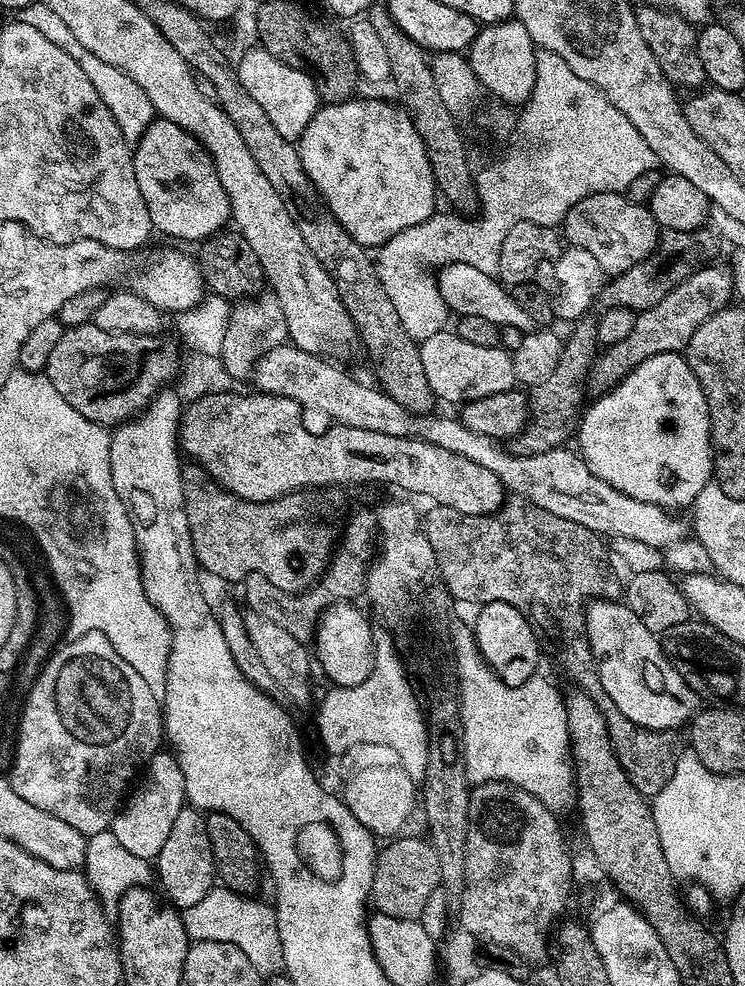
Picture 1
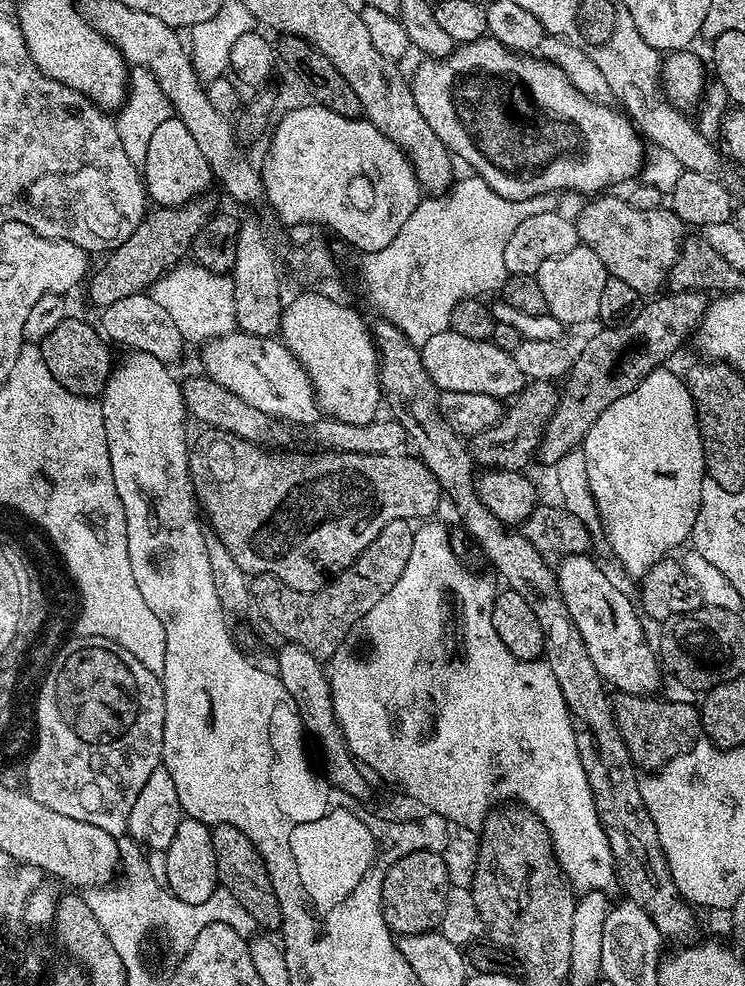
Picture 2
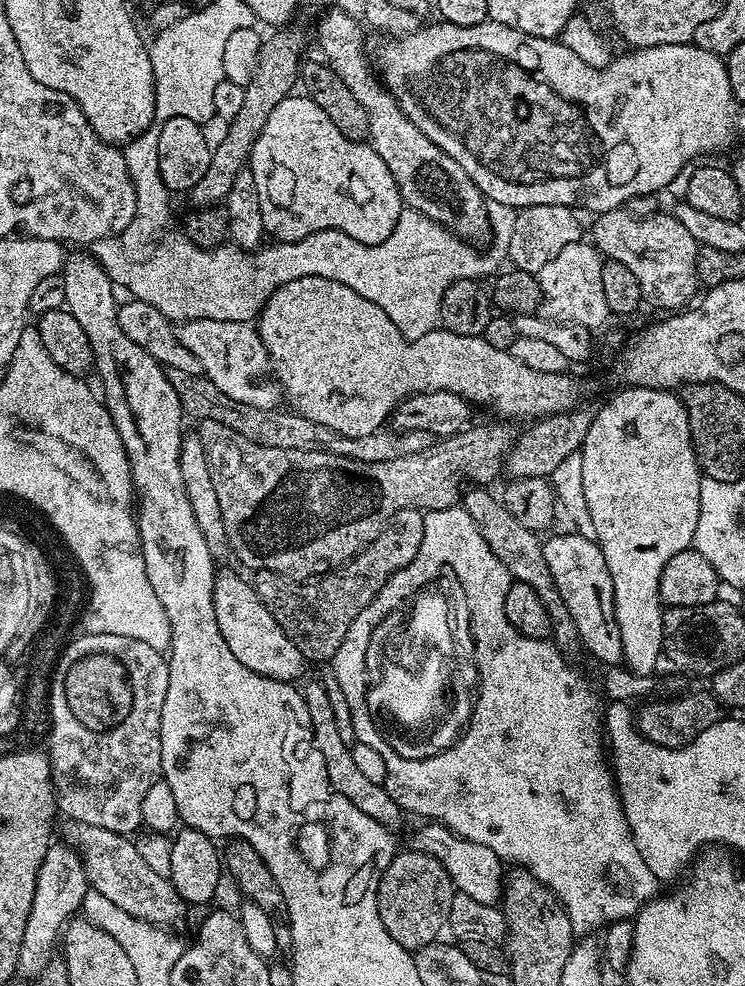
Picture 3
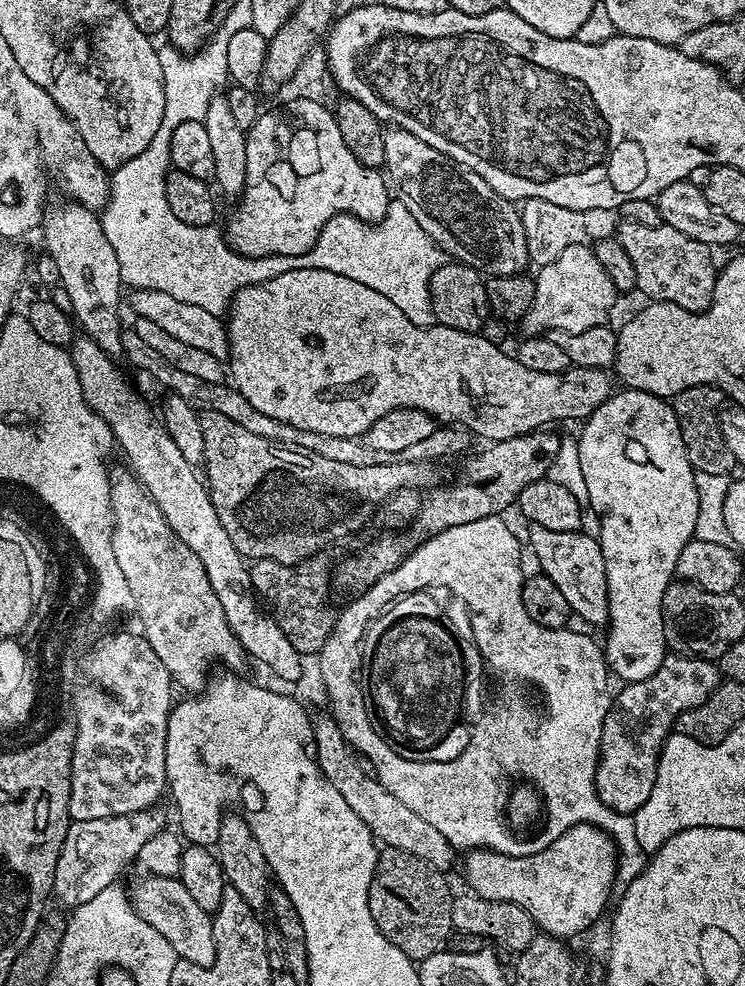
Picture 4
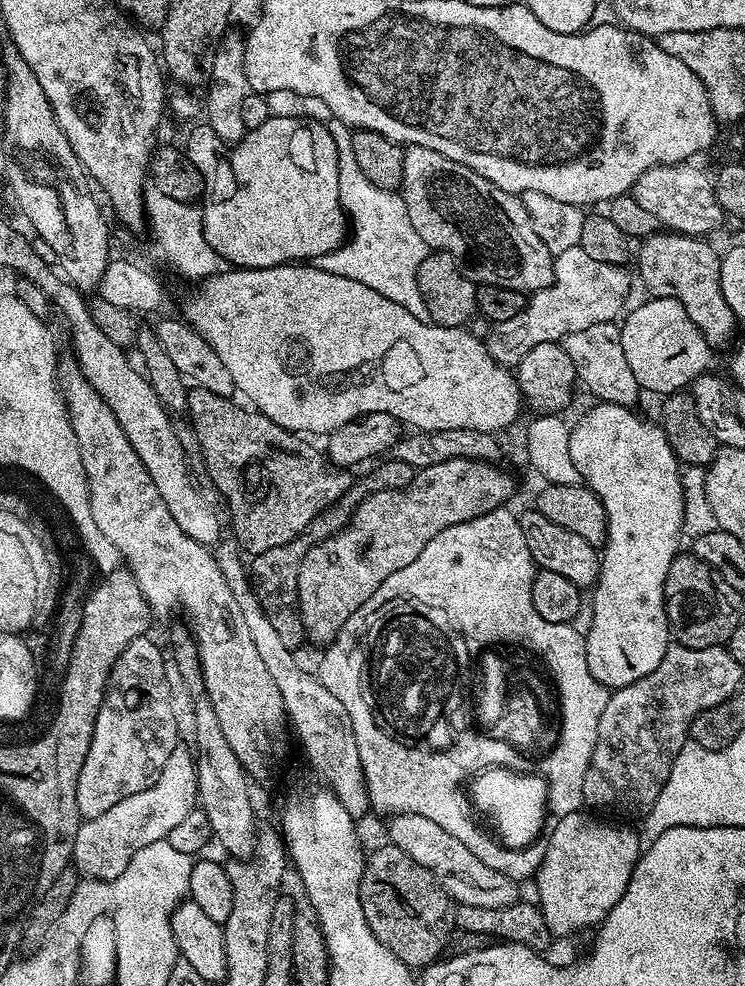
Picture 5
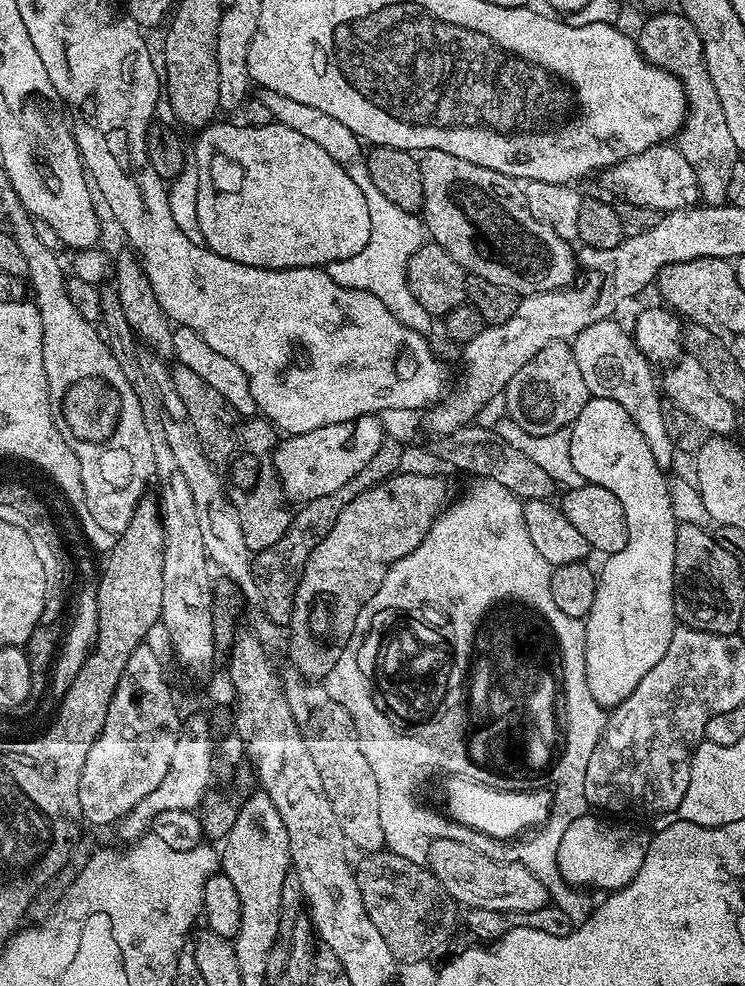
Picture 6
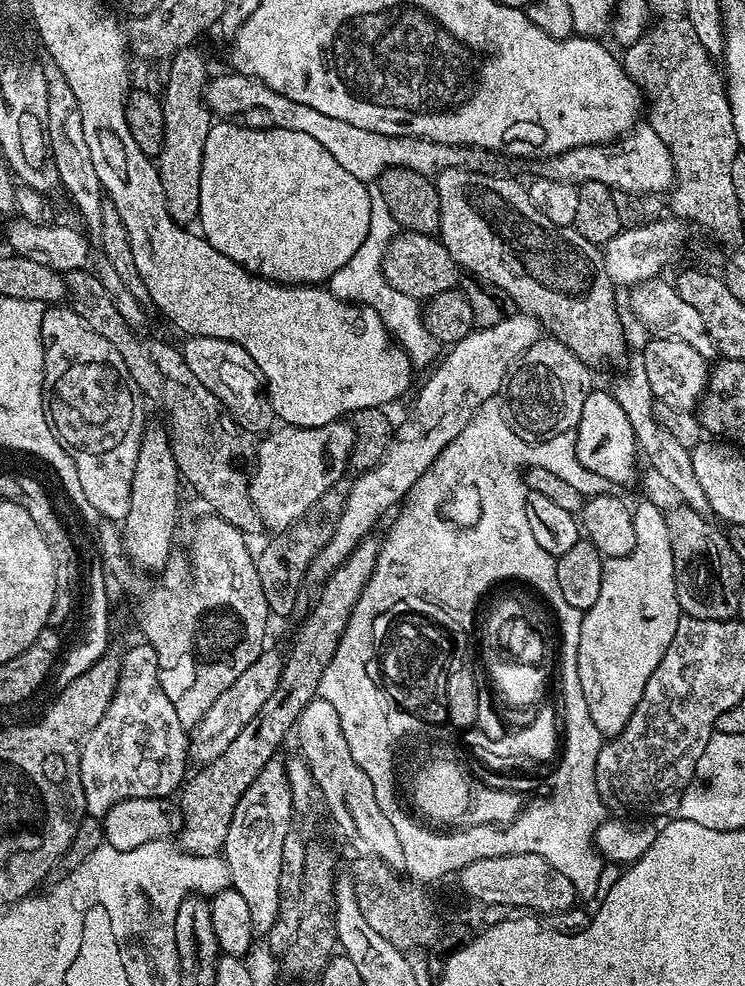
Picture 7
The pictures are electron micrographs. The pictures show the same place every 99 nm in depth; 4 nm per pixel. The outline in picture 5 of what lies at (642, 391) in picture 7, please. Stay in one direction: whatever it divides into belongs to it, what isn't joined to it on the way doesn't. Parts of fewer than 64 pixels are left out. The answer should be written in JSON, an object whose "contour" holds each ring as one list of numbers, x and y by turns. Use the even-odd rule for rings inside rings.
{"contour":[[595,323,586,330,568,332,562,341,570,362,574,362,577,381,585,384,601,403,635,407,638,396,642,394,640,383,622,351,619,327,614,323]]}

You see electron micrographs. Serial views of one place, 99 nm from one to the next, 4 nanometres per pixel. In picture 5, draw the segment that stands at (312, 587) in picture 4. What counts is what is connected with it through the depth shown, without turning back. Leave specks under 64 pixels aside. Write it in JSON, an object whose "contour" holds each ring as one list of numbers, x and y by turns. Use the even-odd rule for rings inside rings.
{"contour":[[384,458,375,465,373,472,368,472,364,477,353,479,352,485,318,518,301,536,296,536,286,546,274,546,274,550,257,552,250,560,250,579,252,588,256,592,258,602,262,606,264,616,270,618,270,623,274,626,275,632,282,638,282,642,288,648,299,649,300,643,305,643,304,627,302,626,302,614,300,613,300,603,298,602,298,570,302,558,306,558,306,550,310,550,318,542,322,542,327,536,340,531,349,523,350,517,355,512,356,507,370,494,381,492,382,490,398,490,410,486,410,482,416,476,417,469,408,462,391,460]]}

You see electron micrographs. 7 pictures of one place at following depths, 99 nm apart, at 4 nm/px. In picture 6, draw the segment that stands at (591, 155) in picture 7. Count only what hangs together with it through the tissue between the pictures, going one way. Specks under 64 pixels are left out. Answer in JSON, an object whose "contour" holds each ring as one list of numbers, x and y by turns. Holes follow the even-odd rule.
{"contour":[[668,142,655,144,642,154,603,169,598,179,609,192,609,197,617,196,617,201,634,206,650,206,650,210,658,210,662,214,679,208,694,208,701,203,698,178,690,162,686,162,679,148]]}

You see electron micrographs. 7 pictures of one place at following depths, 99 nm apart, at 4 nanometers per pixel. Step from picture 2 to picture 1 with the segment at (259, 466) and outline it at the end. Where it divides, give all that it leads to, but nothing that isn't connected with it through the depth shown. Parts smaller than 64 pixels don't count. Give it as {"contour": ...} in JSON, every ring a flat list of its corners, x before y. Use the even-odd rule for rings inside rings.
{"contour":[[188,462,180,473,184,487,184,509,197,565,220,580,243,582,248,574,264,574,281,590,302,593,324,575,338,544,338,528,331,524,340,504,332,490,288,492,276,500,250,502,221,488,199,464]]}

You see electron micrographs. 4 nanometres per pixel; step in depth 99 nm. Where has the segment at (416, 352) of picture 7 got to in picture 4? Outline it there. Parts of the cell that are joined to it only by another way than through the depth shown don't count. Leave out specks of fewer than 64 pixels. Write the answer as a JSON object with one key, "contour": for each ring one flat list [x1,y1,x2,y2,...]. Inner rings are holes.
{"contour":[[396,198,389,203,386,214,375,222,359,220,349,214,330,218,326,226,322,226,314,246,310,246,306,254,287,257,286,264,289,268,334,270,334,274,354,278,354,282,378,290,380,297,398,306,410,322,419,328,427,328,433,323,432,275,445,260,443,250,429,238,422,226,418,226,418,222,414,222,414,214,410,214,404,203]]}

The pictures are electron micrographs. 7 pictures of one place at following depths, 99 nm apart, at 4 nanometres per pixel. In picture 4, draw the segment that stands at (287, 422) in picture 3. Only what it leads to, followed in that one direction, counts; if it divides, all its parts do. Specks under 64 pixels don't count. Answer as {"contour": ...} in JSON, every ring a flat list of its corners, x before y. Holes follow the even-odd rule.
{"contour":[[134,330,121,331,120,341,122,342,123,359,128,359,134,367,164,386,165,391,184,398,197,411,224,414,240,426,245,427,246,430,253,431,259,437,283,444,285,447,294,447,301,451,316,453,320,457,333,459,334,462,343,462,352,466,396,465,402,462,410,462,411,464,437,462,436,460,450,458,464,451,471,442,474,442,474,437,467,428,442,424,436,427,429,437,417,441,416,444,409,445,406,449,398,450,395,453,387,453,386,450,375,449,368,441,357,437,338,438,334,435,318,434,317,431,300,430,296,426,290,426,289,423,281,422,276,418,269,418,266,414,254,410,250,406,250,402,247,402,246,398,242,398,242,394,231,385,205,382,202,378,183,373,177,367,172,367,170,362,162,357,162,354,156,353,151,346,146,346,146,342,142,342,142,338,138,338,138,334]]}

